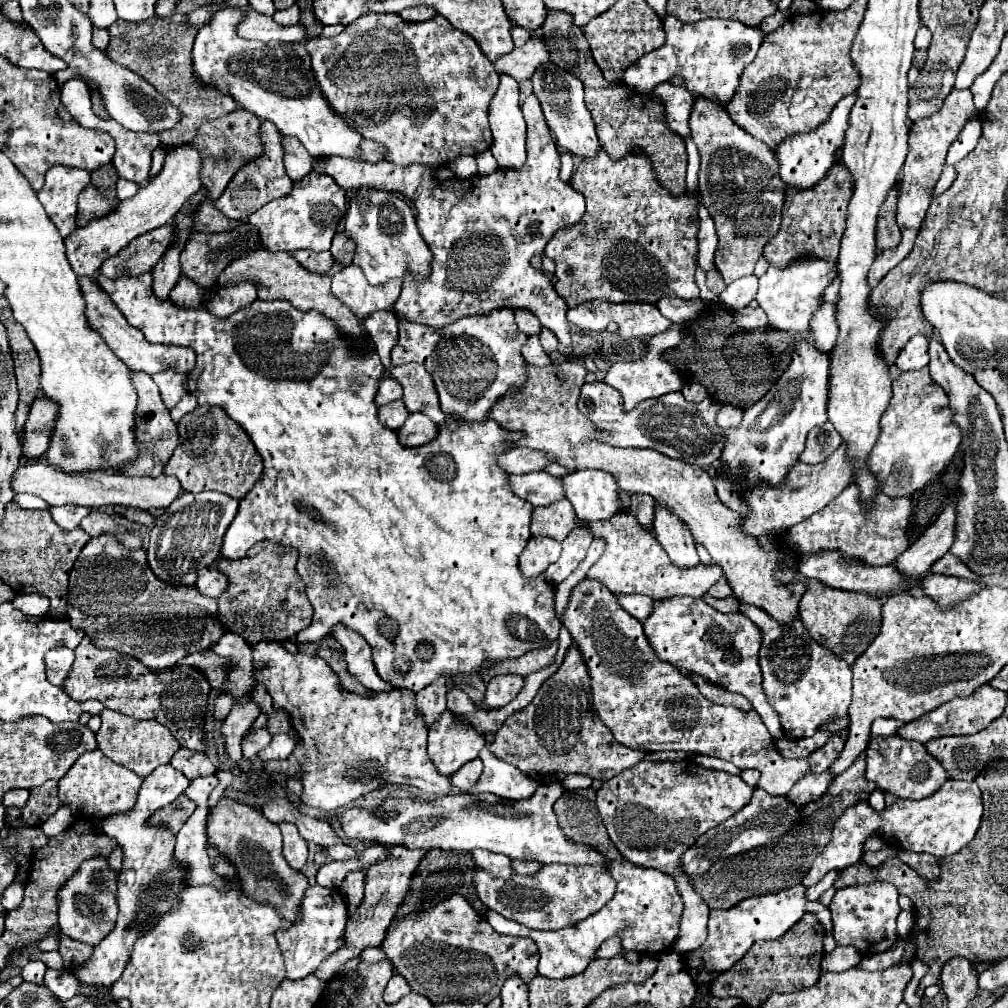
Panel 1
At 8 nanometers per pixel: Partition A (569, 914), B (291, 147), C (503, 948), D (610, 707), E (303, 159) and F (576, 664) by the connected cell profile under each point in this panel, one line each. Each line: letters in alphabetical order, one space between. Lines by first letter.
A
B E
C
D
F

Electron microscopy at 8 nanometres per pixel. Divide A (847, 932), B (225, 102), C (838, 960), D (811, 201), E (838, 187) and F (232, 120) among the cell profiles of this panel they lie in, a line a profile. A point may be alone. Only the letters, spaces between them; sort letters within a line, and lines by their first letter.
A
B
C
D E
F

